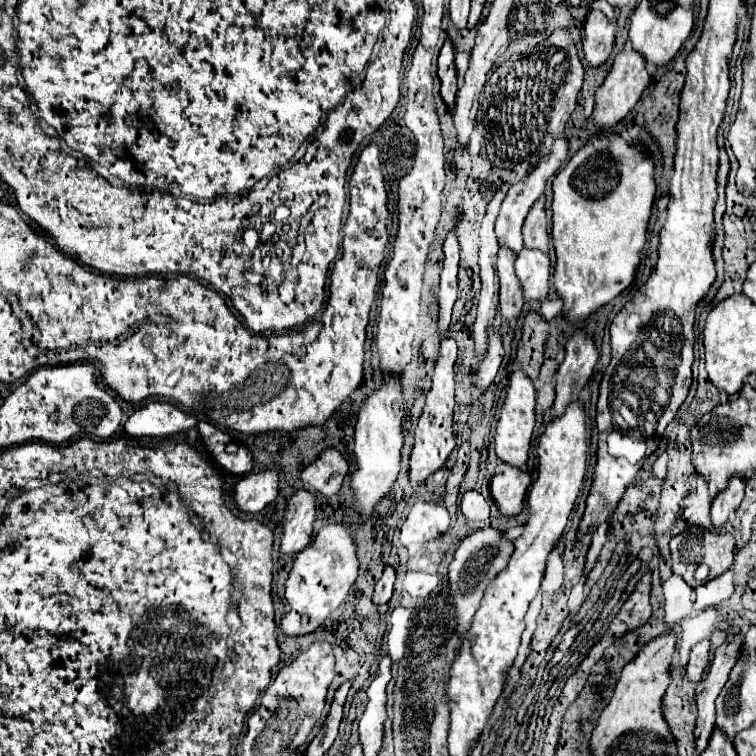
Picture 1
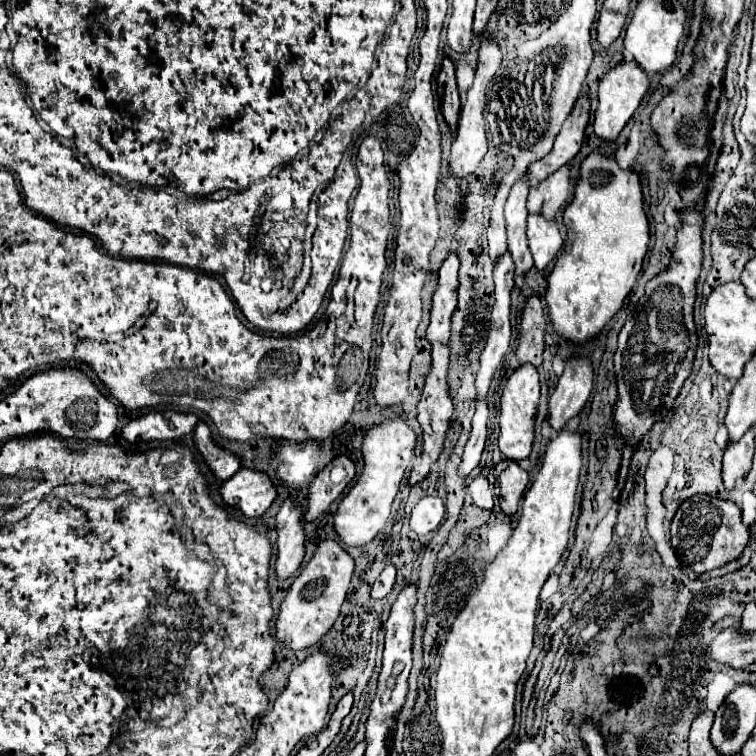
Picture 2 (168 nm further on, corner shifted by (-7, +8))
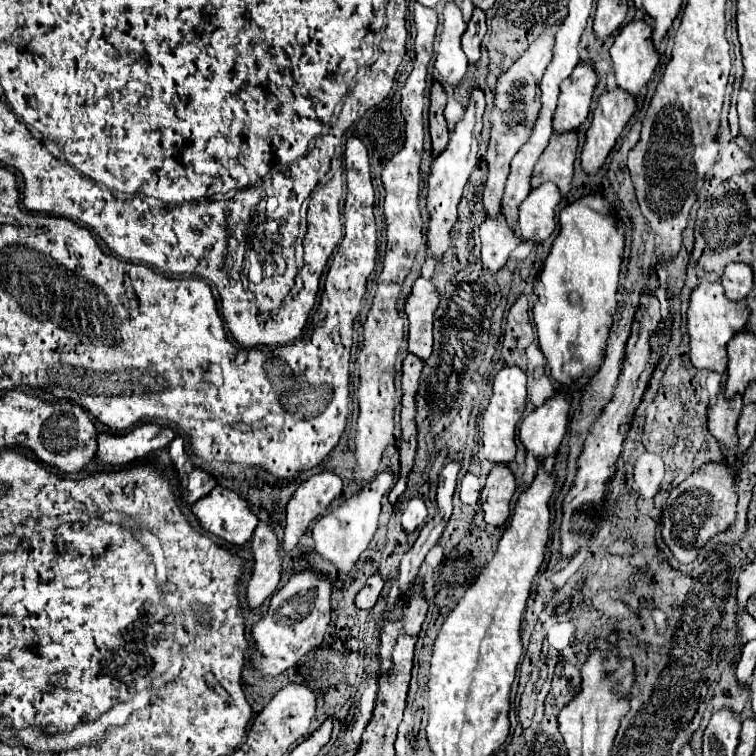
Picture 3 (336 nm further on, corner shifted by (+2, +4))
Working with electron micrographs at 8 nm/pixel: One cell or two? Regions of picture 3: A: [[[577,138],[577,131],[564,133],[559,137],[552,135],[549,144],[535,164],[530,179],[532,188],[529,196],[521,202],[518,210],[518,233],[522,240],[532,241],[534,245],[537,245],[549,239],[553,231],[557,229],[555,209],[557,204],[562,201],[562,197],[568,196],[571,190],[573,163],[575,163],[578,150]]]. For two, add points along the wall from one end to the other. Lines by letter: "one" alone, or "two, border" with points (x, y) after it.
A: two, border (532, 188), (546, 181), (551, 181), (563, 196)

